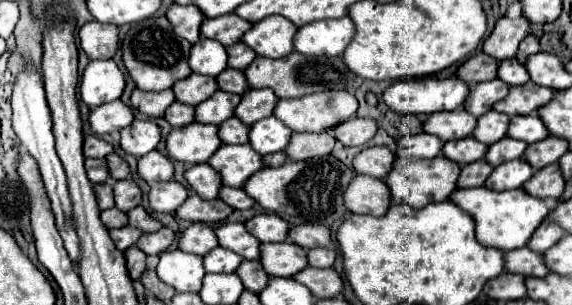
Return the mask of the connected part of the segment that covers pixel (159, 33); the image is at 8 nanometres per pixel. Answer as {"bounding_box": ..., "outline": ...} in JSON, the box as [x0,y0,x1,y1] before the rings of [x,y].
{"bounding_box":[122,16,192,92],"outline":[[[166,16],[148,18],[144,22],[132,24],[122,38],[124,64],[140,90],[160,92],[160,90],[172,88],[174,82],[188,78],[192,74],[192,70],[188,68],[190,50],[192,50],[192,44],[174,34],[174,28]]]}

